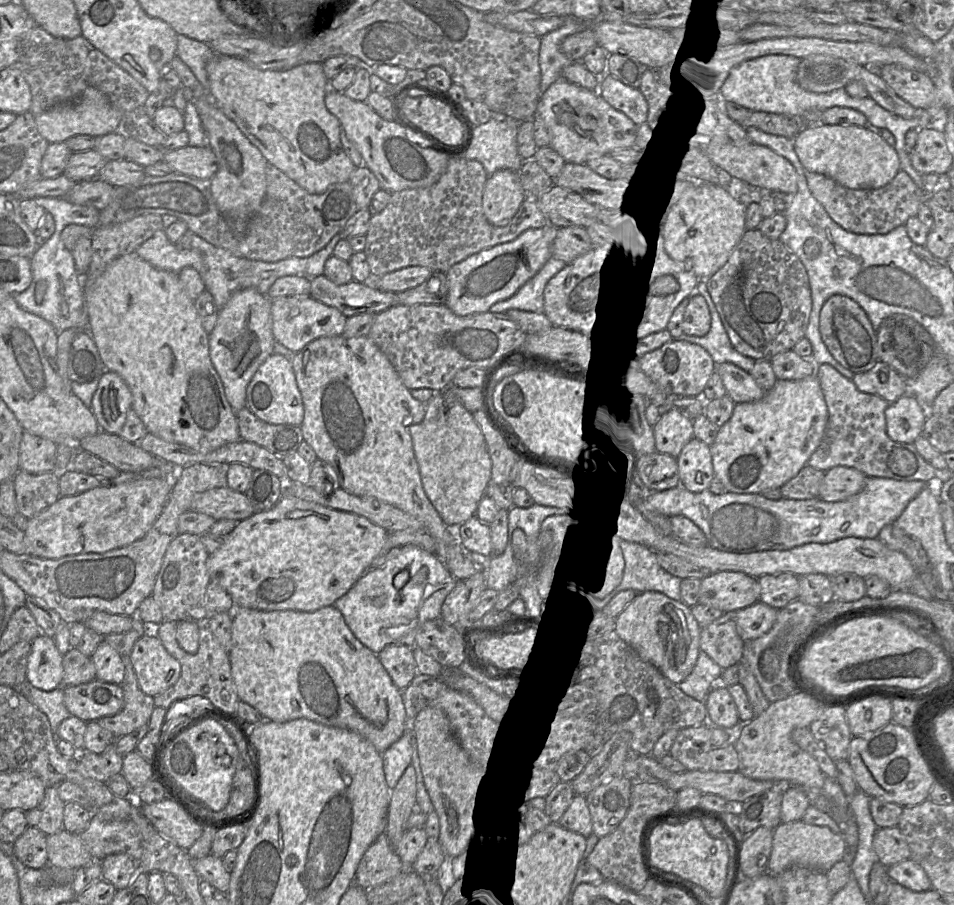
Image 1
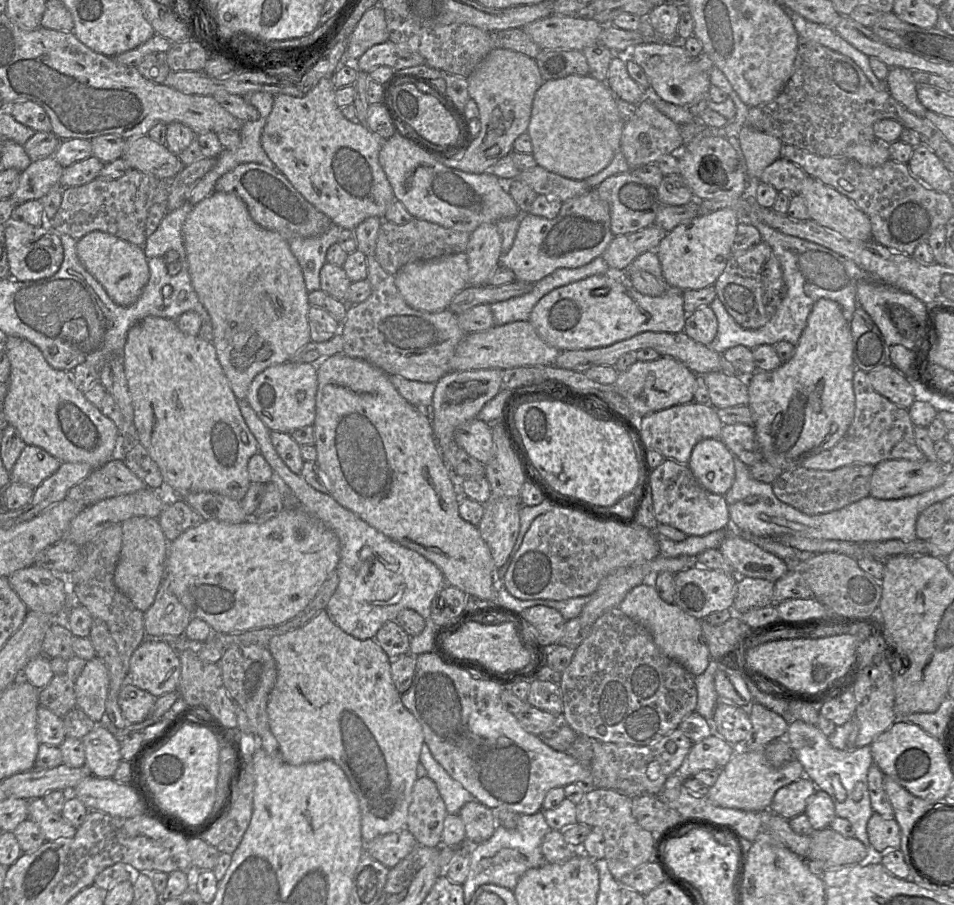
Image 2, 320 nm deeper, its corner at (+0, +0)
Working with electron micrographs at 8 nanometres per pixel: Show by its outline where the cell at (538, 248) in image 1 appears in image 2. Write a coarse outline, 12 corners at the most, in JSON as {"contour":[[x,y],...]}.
{"contour":[[595,190],[553,219],[522,214],[500,265],[537,283],[601,256],[614,235]]}

